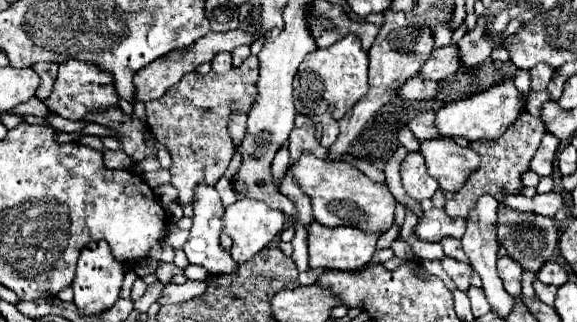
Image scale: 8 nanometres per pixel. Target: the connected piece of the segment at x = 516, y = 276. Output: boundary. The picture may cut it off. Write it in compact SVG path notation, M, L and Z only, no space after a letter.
M504 256L498 260L498 274L504 282L504 288L508 294L512 294L514 298L518 298L520 294L520 278L522 278L522 268L518 262L514 262L512 258Z

